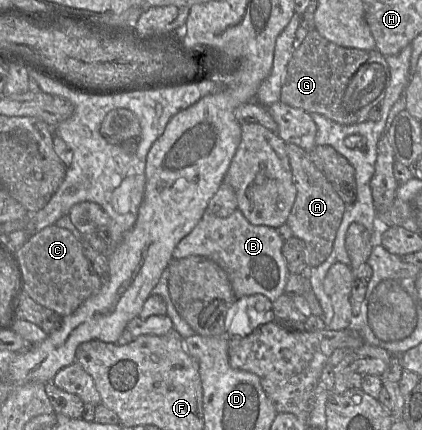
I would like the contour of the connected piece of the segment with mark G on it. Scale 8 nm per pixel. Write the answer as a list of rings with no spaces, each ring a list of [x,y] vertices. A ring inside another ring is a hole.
[[[316,30],[308,32],[300,47],[294,51],[286,69],[280,101],[307,113],[318,113],[342,125],[368,120],[368,113],[384,99],[390,82],[390,70],[386,58],[377,49],[360,50],[345,48],[322,37]]]

